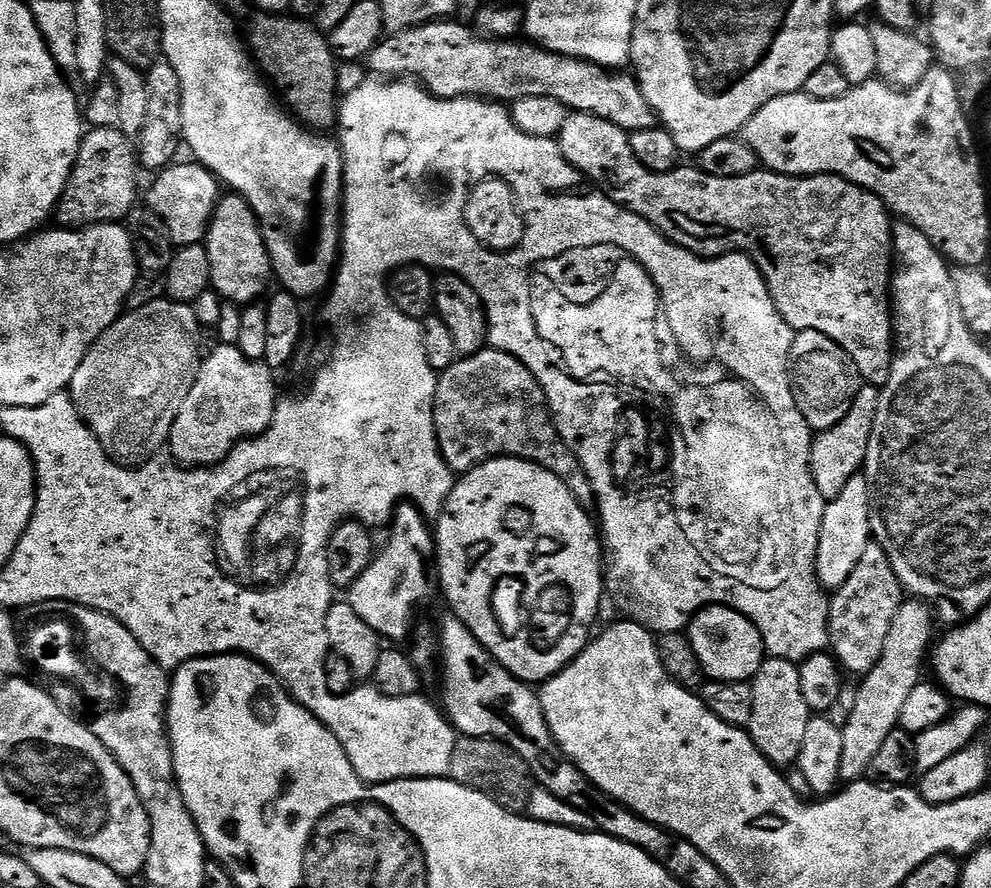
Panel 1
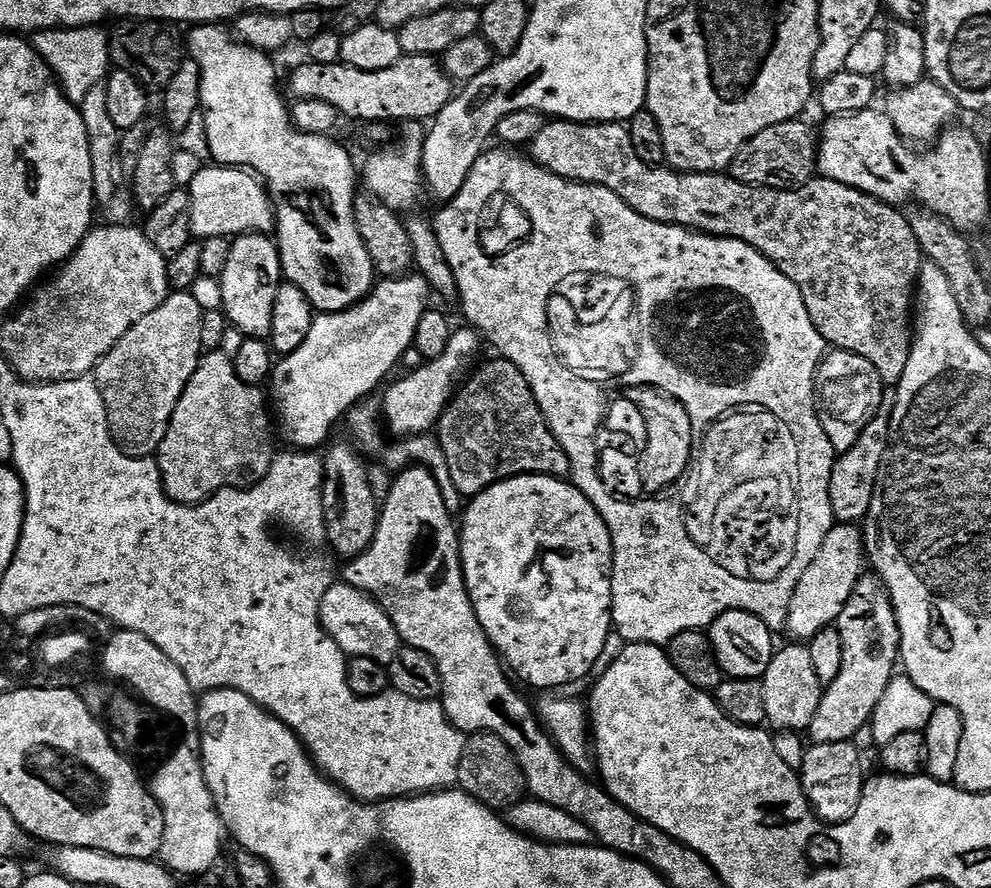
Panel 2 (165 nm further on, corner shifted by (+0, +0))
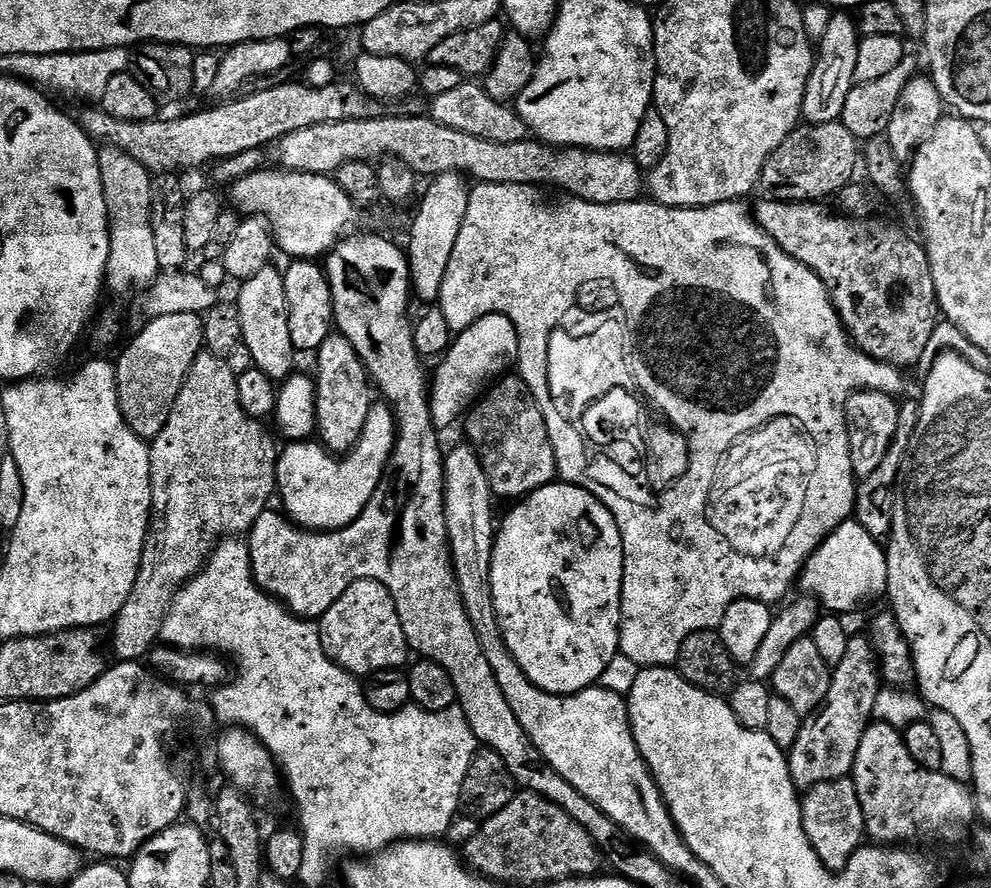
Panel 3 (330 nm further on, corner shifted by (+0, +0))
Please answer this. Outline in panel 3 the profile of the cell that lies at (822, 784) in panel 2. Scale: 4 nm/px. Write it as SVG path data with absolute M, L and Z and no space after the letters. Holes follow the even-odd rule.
M844 777L819 783L818 786L807 789L801 799L801 808L803 829L806 830L806 836L810 838L819 860L832 872L840 872L849 864L852 855L862 847L866 840L864 815L862 806L858 802L858 790L854 786L854 782L849 777Z

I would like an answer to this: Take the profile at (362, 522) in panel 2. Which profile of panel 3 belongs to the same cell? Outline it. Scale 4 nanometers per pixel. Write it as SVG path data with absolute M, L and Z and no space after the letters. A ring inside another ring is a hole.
M339 334L328 336L326 342L322 342L322 346L315 353L314 359L319 443L333 454L347 454L362 438L362 430L366 430L366 418L370 418L370 410L374 403L374 388L370 383L368 370L354 346L350 346L350 342Z

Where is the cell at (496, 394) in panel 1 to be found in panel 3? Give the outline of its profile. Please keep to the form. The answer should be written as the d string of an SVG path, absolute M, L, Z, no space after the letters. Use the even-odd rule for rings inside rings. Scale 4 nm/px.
M505 374L495 381L467 413L463 424L464 432L468 435L467 443L478 454L482 470L486 470L486 478L490 480L493 497L505 496L508 502L516 502L557 479L558 457L554 454L554 446L550 442L546 418L530 386L526 386L526 382L519 374Z

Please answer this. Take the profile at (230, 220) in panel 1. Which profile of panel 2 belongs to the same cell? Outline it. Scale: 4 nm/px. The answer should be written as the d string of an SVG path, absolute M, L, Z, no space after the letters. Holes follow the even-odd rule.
M249 232L232 240L230 258L226 258L226 270L218 278L222 286L223 313L227 323L236 327L247 338L270 337L274 314L274 297L282 283L280 252L271 235Z

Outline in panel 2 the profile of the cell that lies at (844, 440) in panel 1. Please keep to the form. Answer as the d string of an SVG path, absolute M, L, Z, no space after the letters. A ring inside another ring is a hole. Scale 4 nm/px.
M885 395L878 414L864 427L858 442L854 442L852 449L843 453L836 461L830 476L830 506L833 517L841 524L856 524L863 521L874 502L878 470L882 466L882 458L888 449L890 422L895 405L895 395Z

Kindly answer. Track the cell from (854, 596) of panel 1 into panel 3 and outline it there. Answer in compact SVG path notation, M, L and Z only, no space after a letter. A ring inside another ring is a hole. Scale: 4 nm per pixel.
M853 635L842 662L832 668L830 690L824 703L803 721L797 741L787 753L788 769L797 789L807 790L822 782L851 777L862 734L873 723L875 699L882 687L880 666L871 639Z

